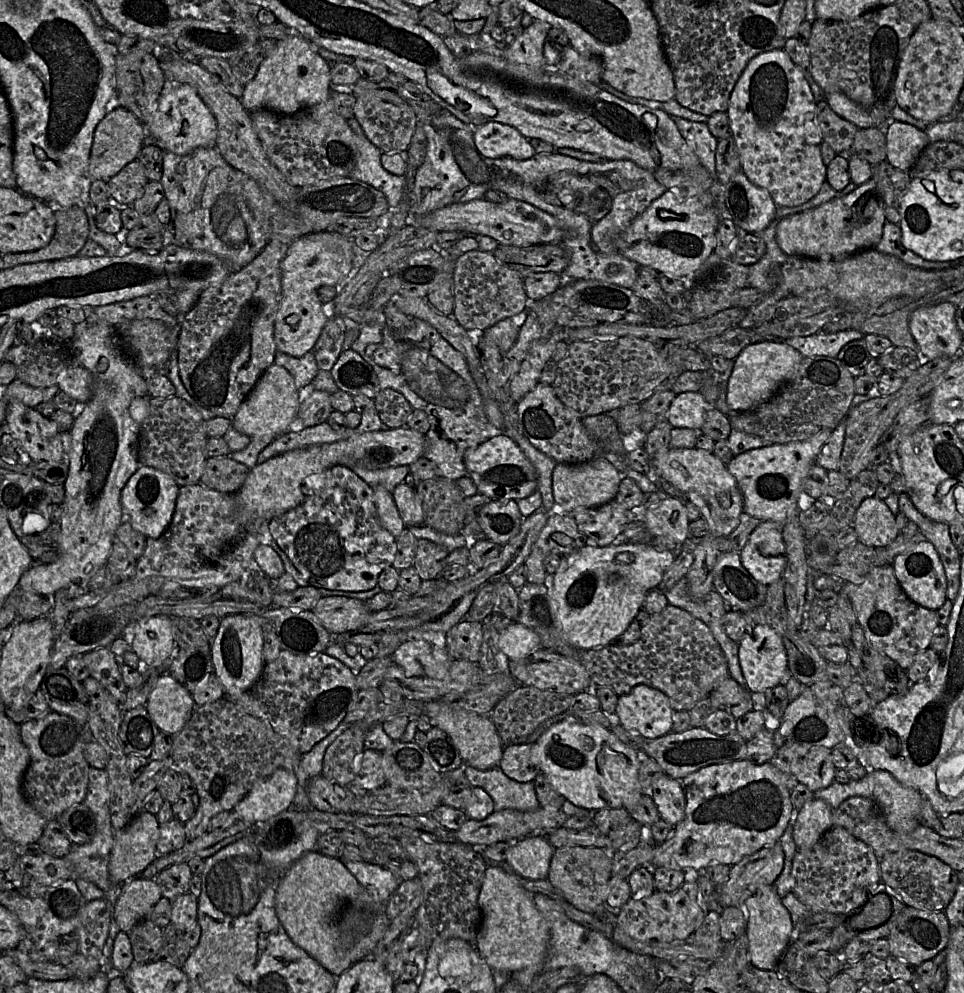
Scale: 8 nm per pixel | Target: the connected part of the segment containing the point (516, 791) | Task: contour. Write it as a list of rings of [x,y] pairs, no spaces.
[[[463,762],[461,767],[444,774],[452,785],[467,782],[471,787],[486,790],[493,799],[495,811],[532,811],[540,807],[534,783],[513,780],[506,776],[499,766],[489,770],[478,770]]]

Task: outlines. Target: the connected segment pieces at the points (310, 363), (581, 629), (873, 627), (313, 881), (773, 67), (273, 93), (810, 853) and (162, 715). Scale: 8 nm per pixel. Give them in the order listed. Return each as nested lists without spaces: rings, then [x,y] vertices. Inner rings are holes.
[[[276,351],[274,364],[285,368],[290,373],[294,379],[295,386],[299,389],[302,400],[305,394],[302,394],[300,389],[308,386],[318,371],[313,351],[309,351],[298,358]]]
[[[592,539],[579,551],[565,555],[558,570],[553,574],[551,599],[554,604],[554,630],[566,644],[591,650],[612,644],[635,619],[643,607],[647,593],[656,589],[675,556],[670,550],[659,550],[649,544],[620,543],[600,547]]]
[[[892,565],[874,567],[860,584],[814,573],[813,585],[819,591],[830,589],[837,593],[842,585],[870,645],[904,670],[911,667],[917,656],[930,647],[932,637],[939,626],[936,611],[923,608],[906,596],[895,577]]]
[[[319,851],[307,852],[291,865],[280,881],[275,896],[276,914],[289,938],[336,977],[356,962],[371,957],[391,924],[384,905],[373,900],[340,859]],[[342,901],[368,905],[372,912],[368,929],[358,932],[353,943],[345,942],[335,920]]]
[[[774,49],[760,53],[748,62],[731,93],[726,113],[729,117],[730,134],[734,138],[740,156],[742,171],[750,182],[768,191],[777,207],[796,207],[802,205],[819,192],[822,184],[826,181],[826,165],[822,160],[820,151],[823,138],[818,125],[817,103],[811,92],[804,71],[790,59],[784,49]]]
[[[292,34],[277,42],[276,48],[261,62],[254,78],[244,87],[241,104],[249,113],[268,109],[292,115],[330,97],[330,66],[315,50],[310,41]]]
[[[832,826],[810,848],[796,851],[792,861],[792,874],[795,879],[793,893],[812,912],[826,912],[849,915],[852,910],[867,903],[867,889],[879,882],[880,861],[872,849],[863,841],[850,834],[844,827]]]
[[[164,672],[143,707],[160,731],[176,735],[191,718],[195,702],[184,686]]]

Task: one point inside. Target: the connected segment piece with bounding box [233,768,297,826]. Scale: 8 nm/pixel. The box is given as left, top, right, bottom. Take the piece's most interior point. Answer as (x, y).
(273, 795)

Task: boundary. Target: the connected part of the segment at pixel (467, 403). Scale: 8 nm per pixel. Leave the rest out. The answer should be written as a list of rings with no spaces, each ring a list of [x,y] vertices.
[[[412,318],[408,327],[398,330],[390,330],[385,322],[364,324],[360,327],[360,334],[351,348],[373,367],[381,389],[391,388],[402,393],[413,409],[426,412],[430,428],[425,434],[423,457],[436,464],[437,477],[456,481],[468,475],[464,463],[466,451],[495,435],[504,433],[488,420],[482,396],[463,355],[428,322]]]

